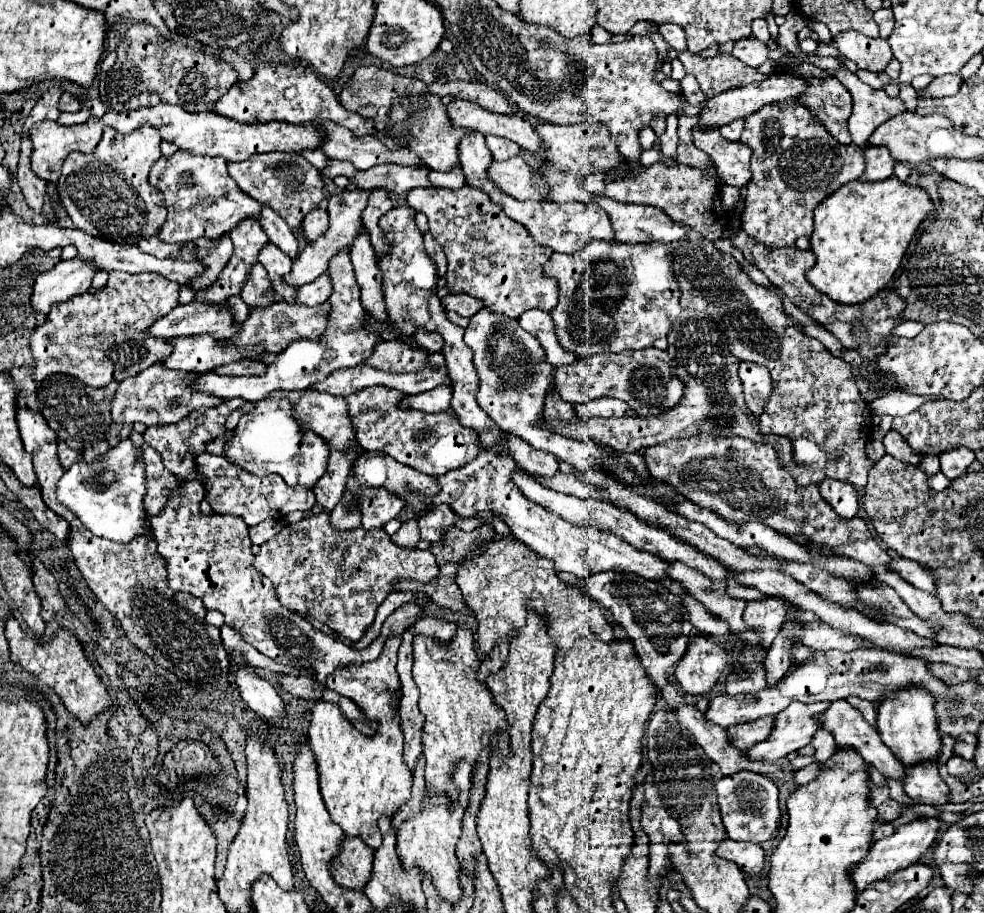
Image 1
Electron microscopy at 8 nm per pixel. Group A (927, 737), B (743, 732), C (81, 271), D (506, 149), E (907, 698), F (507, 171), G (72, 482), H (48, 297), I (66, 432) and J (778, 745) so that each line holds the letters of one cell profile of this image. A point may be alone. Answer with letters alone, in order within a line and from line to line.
A E
B
C H
D
F
G
I
J

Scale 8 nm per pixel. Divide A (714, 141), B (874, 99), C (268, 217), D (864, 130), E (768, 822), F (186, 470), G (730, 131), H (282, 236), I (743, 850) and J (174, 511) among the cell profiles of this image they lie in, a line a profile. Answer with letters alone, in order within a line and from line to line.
A
B D
C H
E
F
G
I
J

